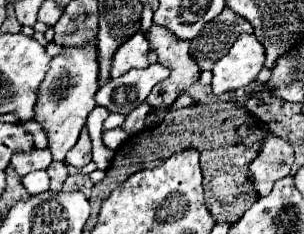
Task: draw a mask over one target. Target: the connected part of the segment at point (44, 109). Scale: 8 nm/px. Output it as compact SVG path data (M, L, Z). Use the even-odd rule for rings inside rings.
M88 41L80 47L62 45L62 53L50 61L48 75L40 85L40 91L36 91L34 121L44 129L54 161L64 161L68 149L76 145L88 113L96 107L94 93L98 91L98 85L100 85L98 71L100 69L98 69L96 41Z

